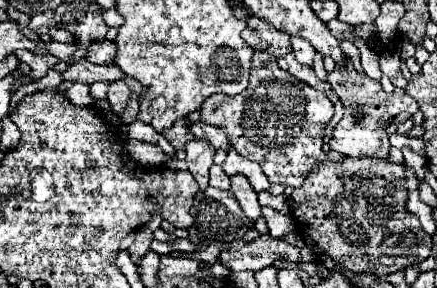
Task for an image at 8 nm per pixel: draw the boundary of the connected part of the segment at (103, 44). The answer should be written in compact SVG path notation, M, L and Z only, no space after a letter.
M108 39L104 41L94 41L90 47L88 47L88 53L86 53L86 59L90 63L96 63L96 65L108 65L114 61L114 42Z

